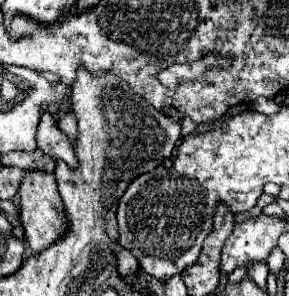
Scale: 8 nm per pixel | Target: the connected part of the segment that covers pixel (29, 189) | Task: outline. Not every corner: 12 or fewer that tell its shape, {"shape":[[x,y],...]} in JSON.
{"shape":[[26,170],[20,222],[34,254],[56,244],[68,218],[52,174]]}

